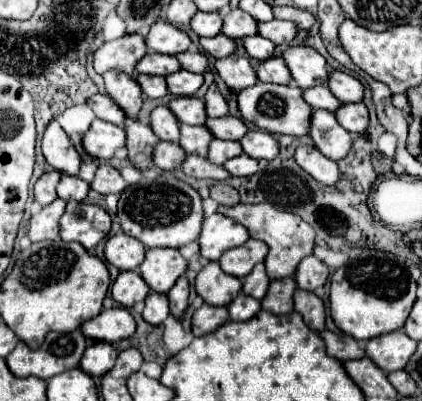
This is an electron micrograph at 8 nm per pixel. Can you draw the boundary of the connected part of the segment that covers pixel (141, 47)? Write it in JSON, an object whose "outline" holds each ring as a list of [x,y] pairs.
{"outline":[[[141,33],[123,35],[115,41],[107,41],[95,51],[95,71],[105,73],[109,69],[121,69],[133,75],[137,61],[147,53],[145,37]]]}

